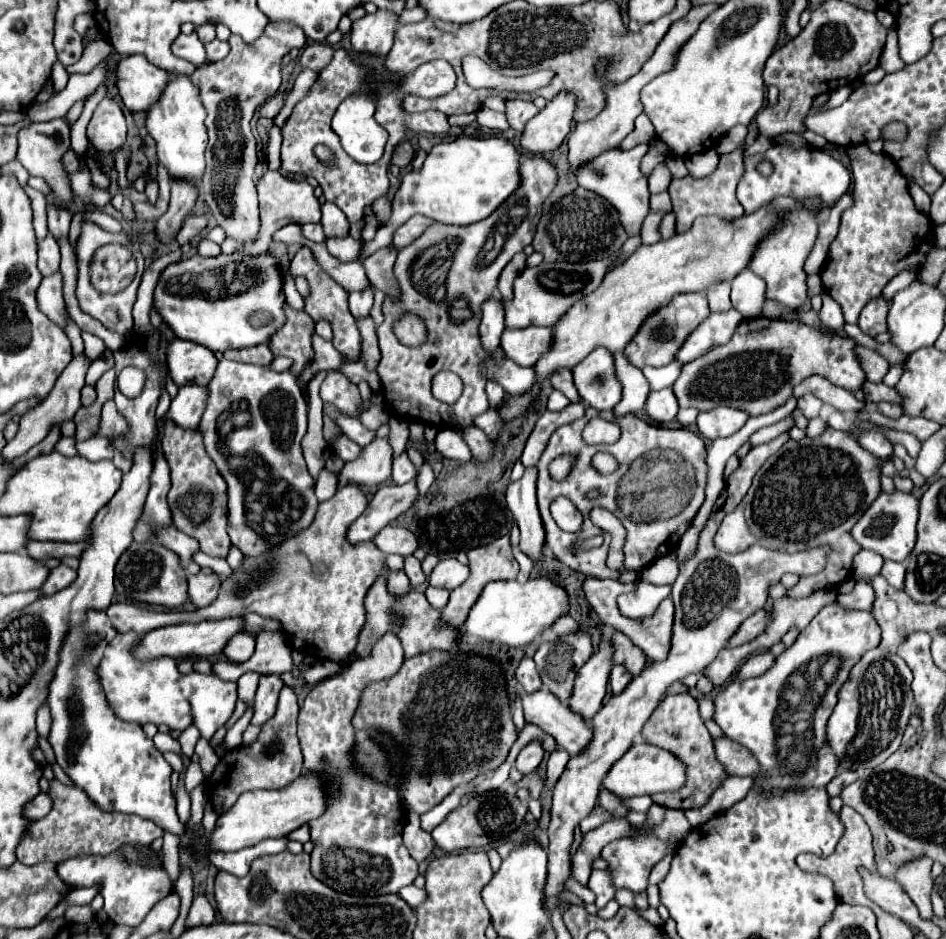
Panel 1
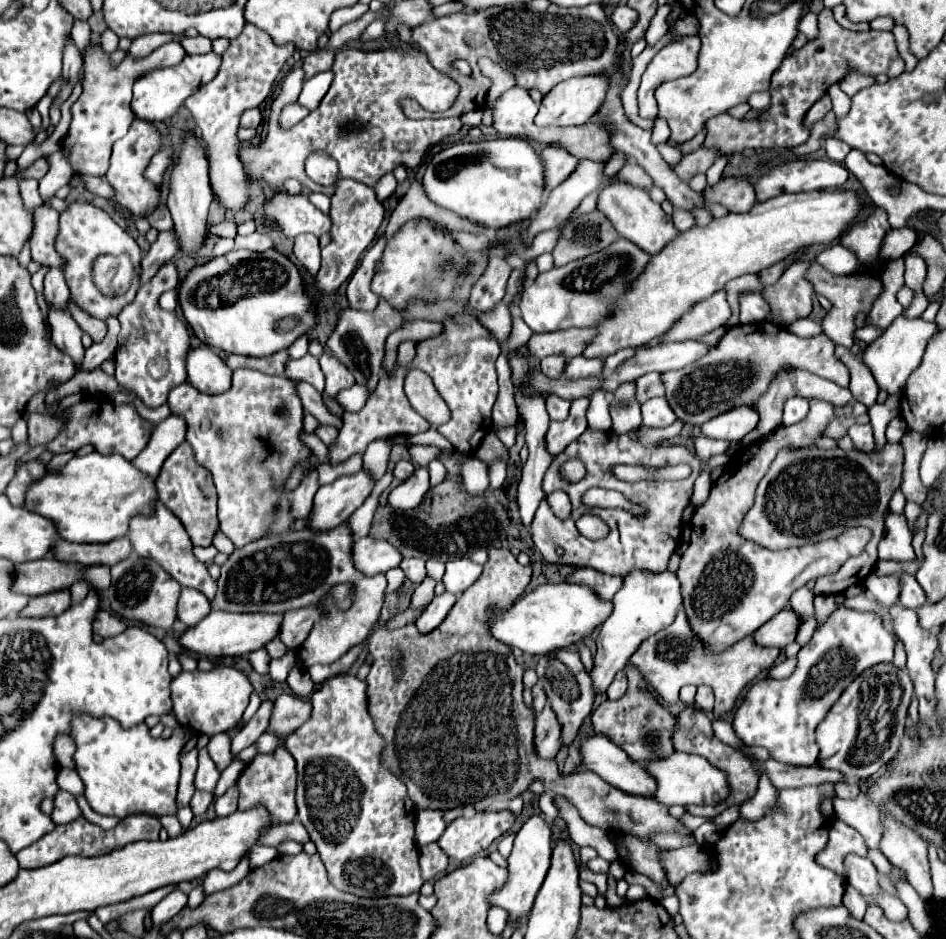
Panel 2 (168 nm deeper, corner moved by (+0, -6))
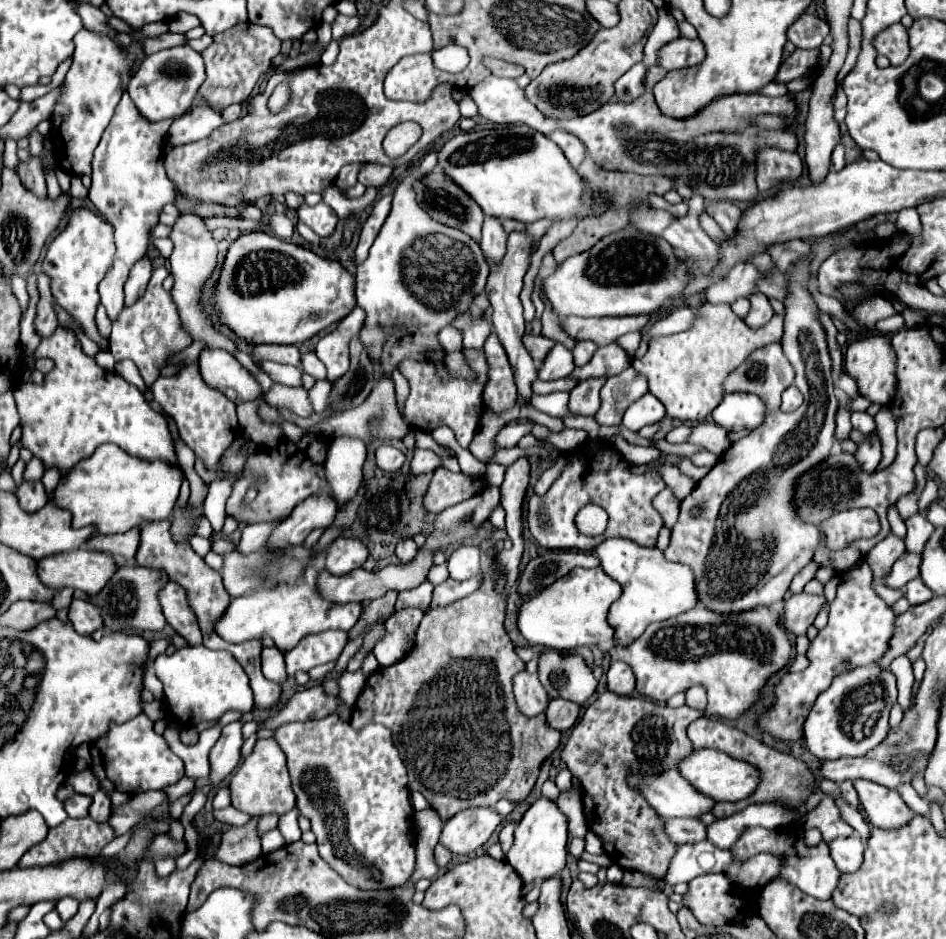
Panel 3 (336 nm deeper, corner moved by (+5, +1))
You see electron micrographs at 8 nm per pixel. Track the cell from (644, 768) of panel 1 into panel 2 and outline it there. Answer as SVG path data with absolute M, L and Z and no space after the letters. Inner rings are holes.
M677 752L669 758L663 760L655 760L647 764L647 770L657 778L659 788L655 792L657 802L663 804L681 804L681 806L691 806L691 804L719 804L723 802L731 788L727 782L727 774L715 766L711 766L707 760L703 760L701 756L695 754L685 754L685 752Z

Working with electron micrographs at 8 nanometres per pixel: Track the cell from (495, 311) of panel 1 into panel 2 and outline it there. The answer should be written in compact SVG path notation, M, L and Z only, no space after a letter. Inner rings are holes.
M489 254L487 266L481 272L481 276L475 280L475 286L471 288L471 306L475 312L489 312L497 302L503 300L507 278L511 274L511 266L501 254Z

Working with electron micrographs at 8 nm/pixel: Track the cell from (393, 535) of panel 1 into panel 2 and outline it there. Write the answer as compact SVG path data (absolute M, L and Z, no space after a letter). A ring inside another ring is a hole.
M359 538L353 546L355 568L365 576L375 576L377 572L387 572L401 562L401 554L385 540L375 538Z

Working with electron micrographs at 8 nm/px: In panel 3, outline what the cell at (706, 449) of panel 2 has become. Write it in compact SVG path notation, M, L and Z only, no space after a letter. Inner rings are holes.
M690 425L674 427L674 429L666 435L666 441L668 441L668 443L686 443L686 441L688 441L688 437L690 437L690 431L692 431L692 427L690 427Z

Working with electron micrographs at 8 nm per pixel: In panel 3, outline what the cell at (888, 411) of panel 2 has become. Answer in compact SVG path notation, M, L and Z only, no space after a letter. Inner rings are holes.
M876 431L866 441L858 443L854 457L858 459L858 463L862 465L864 471L874 471L880 465L880 461L882 461L880 447L882 447L882 443L880 443L880 437L878 437Z

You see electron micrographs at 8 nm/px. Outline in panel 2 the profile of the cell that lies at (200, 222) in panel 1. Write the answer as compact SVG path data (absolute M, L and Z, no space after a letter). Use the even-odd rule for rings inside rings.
M227 218L225 222L221 222L221 224L217 224L217 226L211 226L211 228L209 228L209 234L219 234L219 236L223 236L223 238L235 238L235 234L237 234L237 224Z

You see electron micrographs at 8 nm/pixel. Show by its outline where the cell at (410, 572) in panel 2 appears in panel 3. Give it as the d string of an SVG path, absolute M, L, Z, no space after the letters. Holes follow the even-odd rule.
M406 539L406 541L400 541L398 547L396 547L396 557L400 559L400 563L410 563L414 561L414 557L418 555L418 547L412 539Z

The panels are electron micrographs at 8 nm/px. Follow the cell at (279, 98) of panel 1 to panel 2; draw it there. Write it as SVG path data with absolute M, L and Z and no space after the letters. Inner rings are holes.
M245 110L241 116L241 128L257 128L257 124L261 124L261 114L255 110Z

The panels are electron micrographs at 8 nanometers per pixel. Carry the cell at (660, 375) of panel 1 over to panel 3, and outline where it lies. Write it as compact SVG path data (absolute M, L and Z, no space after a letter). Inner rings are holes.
M628 367L618 377L608 377L600 391L602 405L594 419L600 425L620 425L628 405L632 405L644 393L648 393L648 379L634 367Z

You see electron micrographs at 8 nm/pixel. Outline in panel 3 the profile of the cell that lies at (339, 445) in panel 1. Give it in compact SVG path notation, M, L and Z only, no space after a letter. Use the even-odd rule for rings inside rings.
M276 385L266 393L266 401L274 407L286 407L294 411L298 417L310 417L314 415L312 403L308 399L308 391L302 387L284 387Z

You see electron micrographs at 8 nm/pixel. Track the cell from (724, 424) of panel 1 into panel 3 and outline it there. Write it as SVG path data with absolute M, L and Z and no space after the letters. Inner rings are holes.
M746 393L724 395L722 403L712 411L714 423L724 427L726 431L754 429L758 427L758 423L762 423L764 415L766 415L764 403L756 395Z

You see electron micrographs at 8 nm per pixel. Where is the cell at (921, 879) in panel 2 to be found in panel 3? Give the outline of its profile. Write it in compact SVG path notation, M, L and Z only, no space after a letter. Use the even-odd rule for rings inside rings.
M854 781L860 803L868 813L868 821L872 827L890 831L908 825L914 817L914 811L902 801L898 791L882 787L870 781Z

